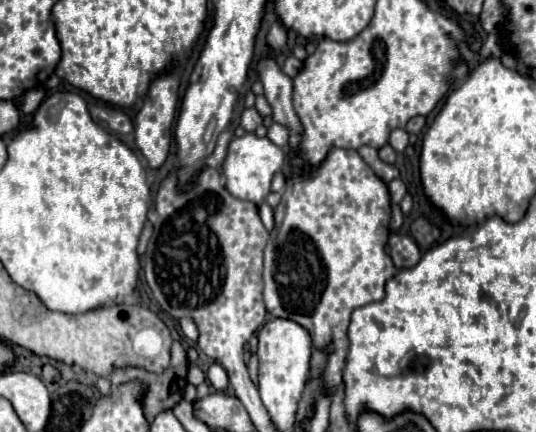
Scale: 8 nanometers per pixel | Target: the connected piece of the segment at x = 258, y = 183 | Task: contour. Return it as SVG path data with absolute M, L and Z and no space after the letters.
M246 133L244 137L232 139L226 161L224 161L226 189L238 199L246 199L246 201L252 201L258 205L270 193L270 183L272 183L274 175L282 171L284 163L286 163L286 153L278 145L274 145L268 137L258 137L254 133Z

